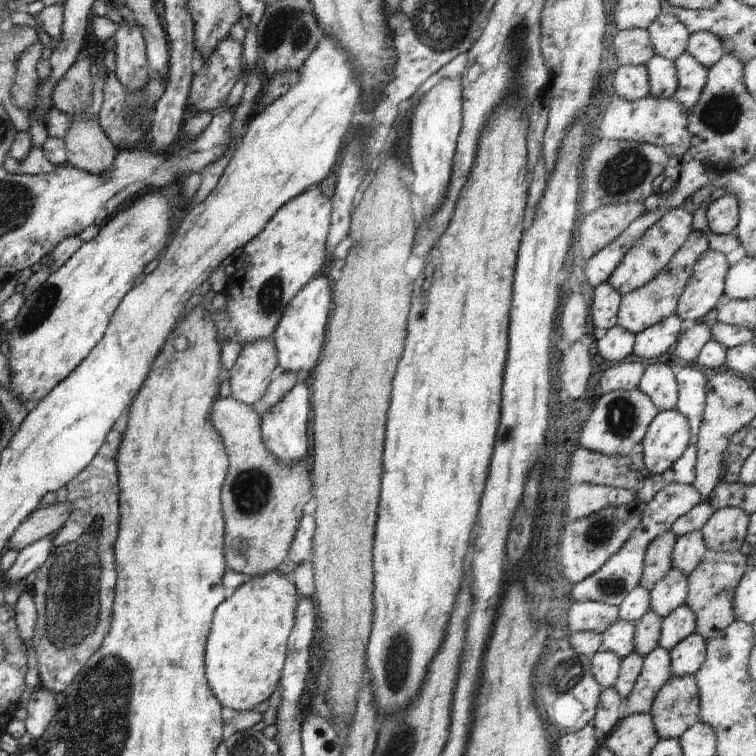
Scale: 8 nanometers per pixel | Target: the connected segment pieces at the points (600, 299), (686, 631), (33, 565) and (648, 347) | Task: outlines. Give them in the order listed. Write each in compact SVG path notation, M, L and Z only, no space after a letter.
M608 282L594 287L592 322L598 329L608 331L618 325L617 315L621 306L620 295Z
M686 605L676 608L663 619L659 646L670 651L696 631L696 616Z
M56 534L45 536L38 540L38 542L30 544L27 548L20 551L18 559L6 572L5 582L9 584L15 580L24 581L29 574L36 572L48 560L54 536Z
M674 314L640 332L635 336L633 354L641 360L658 358L670 351L670 347L674 347L680 337L682 322L683 319Z

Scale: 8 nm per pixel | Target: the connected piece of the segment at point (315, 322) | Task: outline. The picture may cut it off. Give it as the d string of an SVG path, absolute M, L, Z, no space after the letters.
M326 269L304 286L285 309L277 330L273 333L278 371L293 373L297 383L310 382L310 372L317 366L324 349L324 334L332 310L331 288L326 278Z

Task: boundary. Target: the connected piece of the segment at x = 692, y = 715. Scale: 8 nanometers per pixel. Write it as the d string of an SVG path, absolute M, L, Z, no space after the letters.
M672 676L658 692L649 714L659 739L682 737L688 728L701 721L695 676Z

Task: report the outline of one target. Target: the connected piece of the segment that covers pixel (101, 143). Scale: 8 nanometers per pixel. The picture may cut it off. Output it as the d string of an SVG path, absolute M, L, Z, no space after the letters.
M91 112L70 117L71 128L64 138L67 162L96 177L104 177L113 170L120 150L104 135Z

